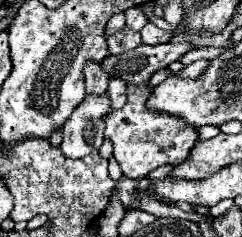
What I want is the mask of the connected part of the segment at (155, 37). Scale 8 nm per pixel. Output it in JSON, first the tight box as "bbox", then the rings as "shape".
{"bbox":[140,22,172,44],"shape":[[[148,22],[148,24],[140,30],[140,36],[142,36],[142,42],[144,42],[144,44],[162,44],[162,42],[168,42],[168,40],[172,38],[172,32],[162,30],[162,28],[154,26],[152,22]]]}

